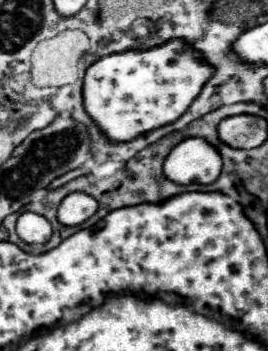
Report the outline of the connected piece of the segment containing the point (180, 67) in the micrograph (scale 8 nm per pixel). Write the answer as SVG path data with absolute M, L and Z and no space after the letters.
M170 40L164 46L158 46L146 52L122 52L122 54L104 56L86 70L84 86L82 86L84 110L110 142L130 142L136 136L142 136L146 132L172 124L186 112L186 108L200 94L202 86L214 72L212 66L202 64L196 58L198 54L180 40Z

